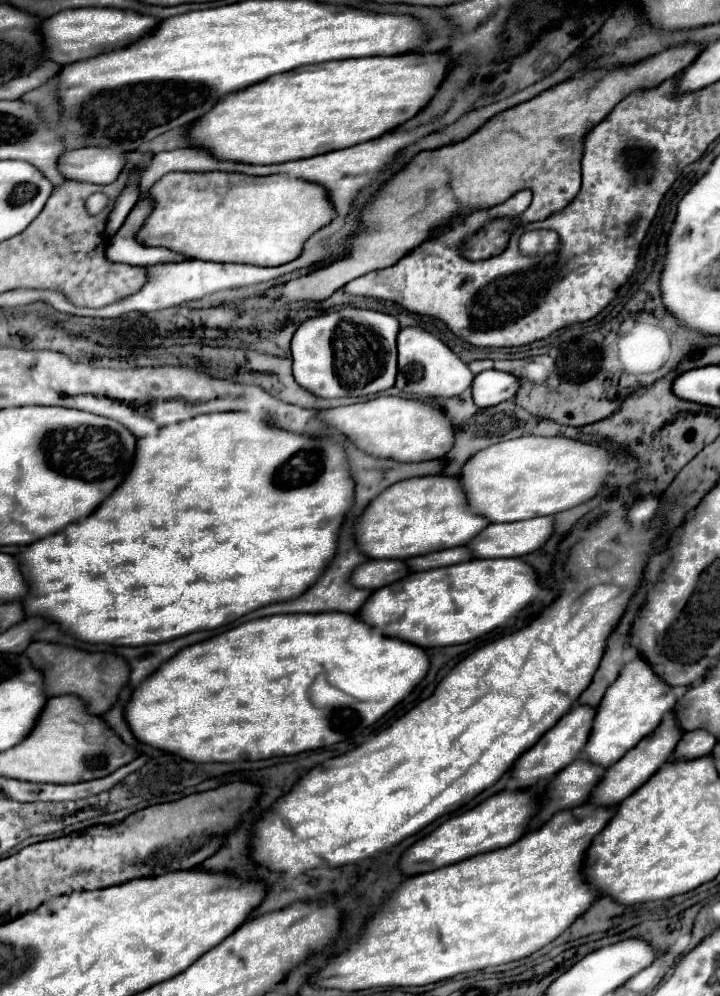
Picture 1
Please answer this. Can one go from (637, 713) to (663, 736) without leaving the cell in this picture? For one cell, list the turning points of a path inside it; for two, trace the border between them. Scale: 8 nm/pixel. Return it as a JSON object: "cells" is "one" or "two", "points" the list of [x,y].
{"cells":"two","points":[[607,768],[611,767],[617,760],[623,759],[624,755],[636,747],[644,737],[651,735],[662,722],[664,715],[676,710]]}

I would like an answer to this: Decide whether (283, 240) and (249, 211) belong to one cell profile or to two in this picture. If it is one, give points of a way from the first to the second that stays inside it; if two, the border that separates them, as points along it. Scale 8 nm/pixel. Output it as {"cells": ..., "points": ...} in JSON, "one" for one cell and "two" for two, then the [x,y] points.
{"cells":"one","points":[[263,224]]}

